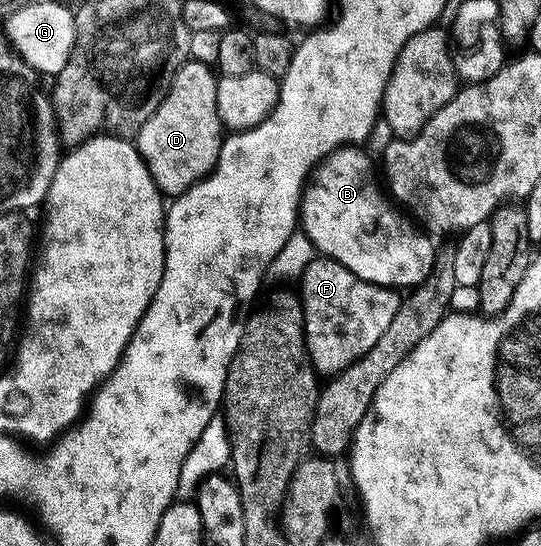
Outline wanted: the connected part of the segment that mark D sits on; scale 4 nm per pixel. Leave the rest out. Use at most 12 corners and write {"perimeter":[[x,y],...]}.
{"perimeter":[[178,66],[134,138],[165,198],[216,166],[217,74]]}

